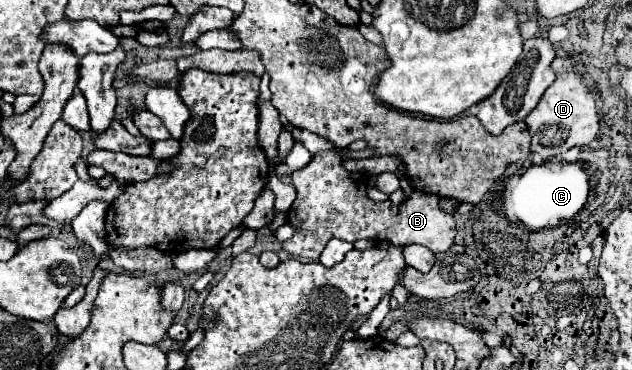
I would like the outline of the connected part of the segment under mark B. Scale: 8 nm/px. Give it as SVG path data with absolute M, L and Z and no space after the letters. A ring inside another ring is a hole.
M317 152L313 160L293 172L293 186L297 198L289 210L289 224L297 228L297 234L283 242L283 250L291 256L301 256L307 260L319 260L321 250L329 238L341 238L345 242L355 242L357 238L388 241L405 246L419 244L431 252L447 252L455 240L455 220L451 214L437 206L435 194L425 194L415 190L405 202L395 206L391 200L373 202L365 196L367 180L363 174L347 172L341 166L341 158L333 152Z

